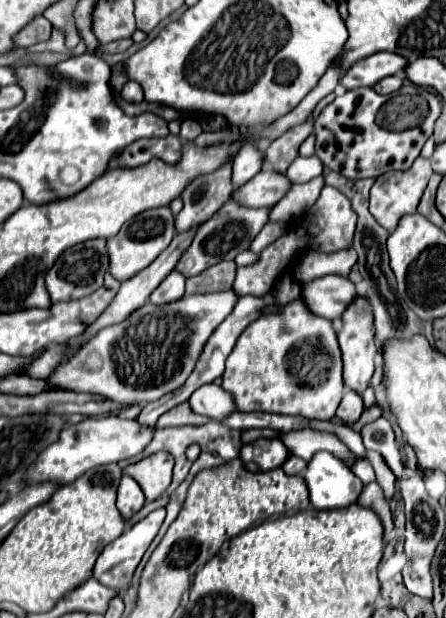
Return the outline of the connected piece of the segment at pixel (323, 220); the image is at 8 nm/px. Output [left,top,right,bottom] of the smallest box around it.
[306,186,356,252]

